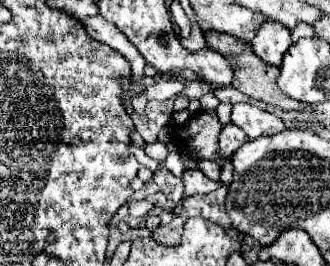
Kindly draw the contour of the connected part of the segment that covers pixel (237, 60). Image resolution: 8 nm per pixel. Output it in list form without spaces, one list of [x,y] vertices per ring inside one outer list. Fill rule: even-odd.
[[[205,32],[205,40],[207,40],[207,46],[221,52],[221,56],[225,56],[235,72],[233,76],[233,88],[241,90],[243,94],[255,98],[255,100],[261,100],[261,102],[267,102],[267,104],[273,104],[281,110],[307,110],[309,106],[303,104],[303,102],[297,102],[289,96],[285,96],[279,88],[277,88],[277,76],[279,76],[279,68],[273,68],[269,64],[265,64],[259,56],[255,56],[255,52],[251,50],[251,44],[245,44],[241,40],[237,40],[235,36],[229,36],[229,34],[221,34],[221,32]]]

